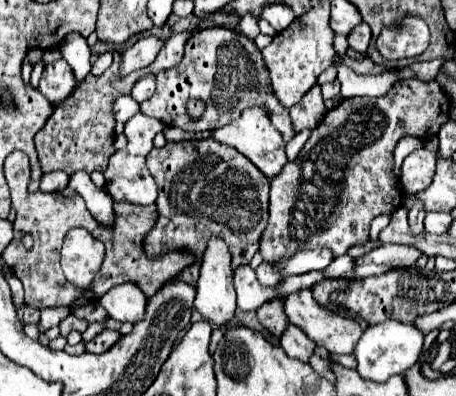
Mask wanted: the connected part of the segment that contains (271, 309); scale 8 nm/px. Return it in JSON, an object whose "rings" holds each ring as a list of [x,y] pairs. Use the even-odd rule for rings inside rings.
{"rings":[[[277,296],[269,302],[265,302],[263,306],[257,308],[257,320],[275,336],[275,338],[281,338],[283,332],[287,330],[287,326],[291,324],[287,320],[287,314],[283,312],[283,300],[285,296]]]}

